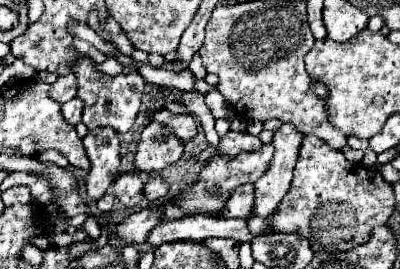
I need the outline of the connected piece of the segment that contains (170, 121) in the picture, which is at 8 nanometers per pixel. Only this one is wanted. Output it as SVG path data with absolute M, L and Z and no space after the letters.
M159 110L153 114L153 120L169 126L181 140L191 140L197 136L197 120L191 114L173 114L169 110Z

